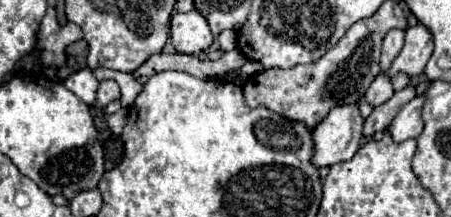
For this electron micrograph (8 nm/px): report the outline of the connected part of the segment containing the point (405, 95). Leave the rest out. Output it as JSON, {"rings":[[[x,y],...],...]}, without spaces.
{"rings":[[[406,87],[398,93],[394,93],[392,99],[388,99],[386,103],[382,103],[380,107],[376,107],[372,111],[372,115],[364,121],[364,137],[372,137],[376,131],[386,131],[386,127],[392,123],[392,119],[398,115],[398,111],[410,101],[414,99],[414,87]]]}

